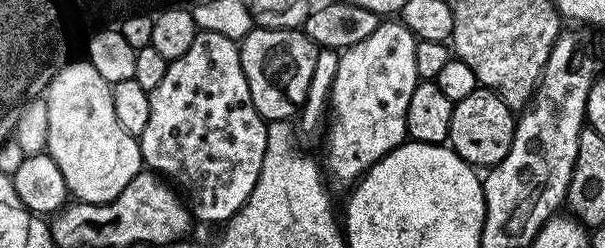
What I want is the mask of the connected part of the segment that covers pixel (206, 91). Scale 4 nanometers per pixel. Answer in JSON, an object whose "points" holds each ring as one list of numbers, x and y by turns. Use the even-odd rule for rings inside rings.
{"points":[[200,31,196,39,192,39,192,47,167,64,160,87,150,92,148,124,144,126,140,138,142,159,147,170,176,182,191,214,197,220,199,217,202,221,225,223,236,215,236,211,240,211,248,195,252,195,256,179,260,179,266,127,267,122,262,120,252,103,248,79,244,79,239,42,216,31]]}

